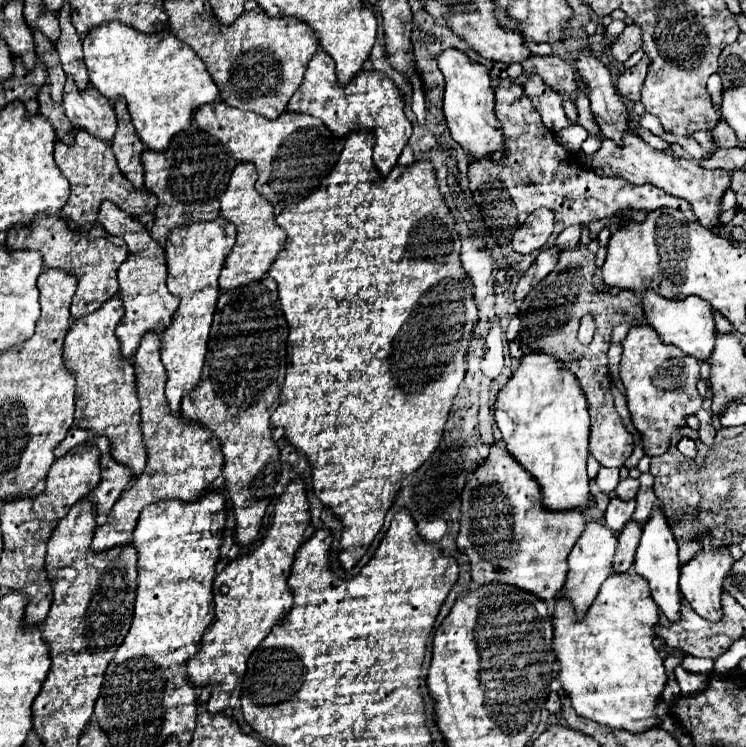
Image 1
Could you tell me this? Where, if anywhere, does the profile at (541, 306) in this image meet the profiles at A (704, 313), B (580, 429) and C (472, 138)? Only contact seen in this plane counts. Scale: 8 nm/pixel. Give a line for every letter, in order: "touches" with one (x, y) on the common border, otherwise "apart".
A: touches (643, 305)
B: touches (578, 383)
C: apart

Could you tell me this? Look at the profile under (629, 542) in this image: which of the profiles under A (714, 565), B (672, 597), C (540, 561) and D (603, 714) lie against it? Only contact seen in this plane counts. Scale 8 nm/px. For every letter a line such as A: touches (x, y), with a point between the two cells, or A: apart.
A: apart
B: touches (636, 549)
C: apart
D: touches (622, 572)

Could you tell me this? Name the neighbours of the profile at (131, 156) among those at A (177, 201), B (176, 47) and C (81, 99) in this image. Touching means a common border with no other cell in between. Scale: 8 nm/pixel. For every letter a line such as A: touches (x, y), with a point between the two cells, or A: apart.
A: touches (141, 155)
B: touches (131, 119)
C: touches (116, 120)

